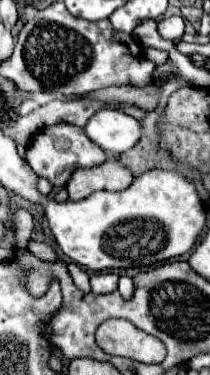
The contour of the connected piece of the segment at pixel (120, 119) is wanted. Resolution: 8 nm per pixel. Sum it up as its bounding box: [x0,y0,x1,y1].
[85,109,139,155]

